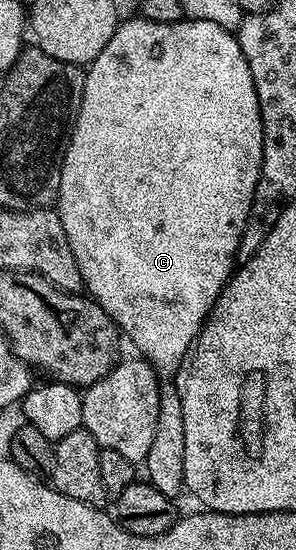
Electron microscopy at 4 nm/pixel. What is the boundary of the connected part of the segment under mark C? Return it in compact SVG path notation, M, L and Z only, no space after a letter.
M143 17L135 18L125 18L110 41L106 42L105 48L86 67L82 101L76 109L76 125L68 136L68 148L60 166L60 194L56 196L54 210L60 216L62 229L66 229L66 241L70 241L74 261L82 273L84 291L123 334L124 331L128 334L129 341L141 351L137 352L157 372L164 373L185 362L212 307L234 274L238 241L252 208L254 189L262 178L264 130L254 77L240 48L240 40L233 32L222 29L222 25L214 25L214 21L187 17L178 23L154 23Z

